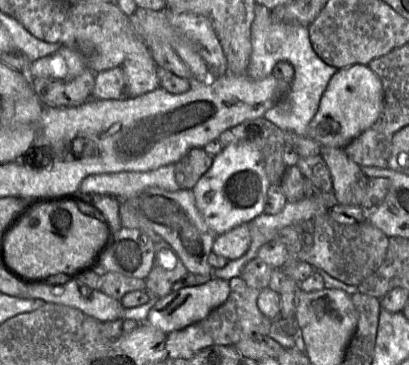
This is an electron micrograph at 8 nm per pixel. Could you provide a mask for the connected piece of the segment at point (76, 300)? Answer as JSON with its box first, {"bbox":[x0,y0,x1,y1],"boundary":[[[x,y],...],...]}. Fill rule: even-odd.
{"bbox":[16,279,124,322],"boundary":[[[79,279],[52,285],[32,285],[16,280],[27,286],[28,299],[41,299],[72,307],[102,322],[116,321],[123,317],[124,308],[118,300],[100,290],[92,290],[79,282]]]}

